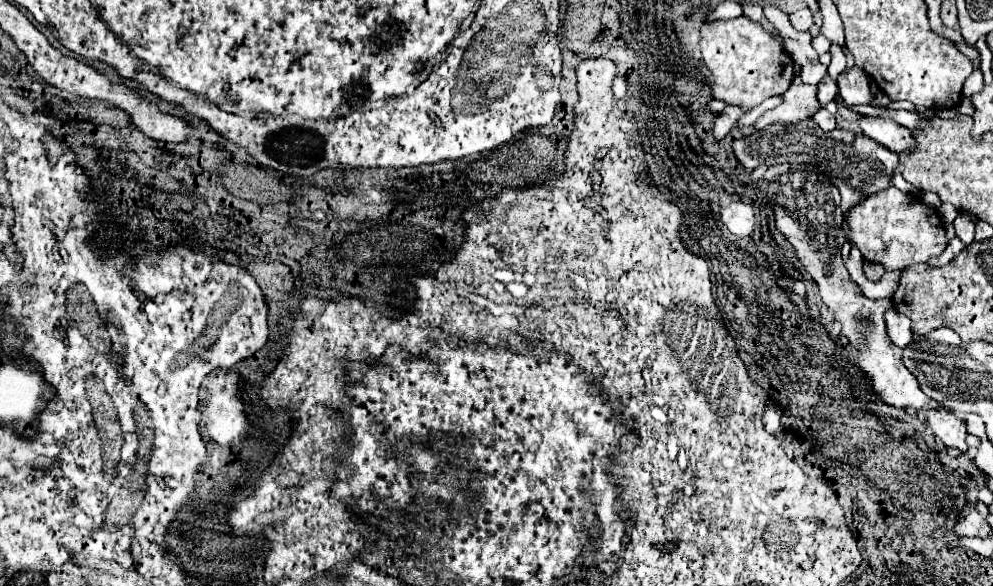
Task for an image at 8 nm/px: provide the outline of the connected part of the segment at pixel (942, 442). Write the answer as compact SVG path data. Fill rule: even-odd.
M935 409L927 415L927 421L939 447L957 447L961 449L961 453L967 451L967 423L959 419L953 411Z

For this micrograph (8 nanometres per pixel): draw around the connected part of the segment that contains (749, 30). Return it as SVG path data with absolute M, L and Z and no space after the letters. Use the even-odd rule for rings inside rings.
M745 15L735 17L735 19L727 19L727 21L717 19L717 21L703 23L703 27L701 27L701 53L703 53L703 63L711 71L713 97L721 99L729 105L741 105L745 111L763 103L771 95L783 95L793 81L791 55L785 51L785 47L775 37L771 37L767 31L763 31L761 25L749 21Z

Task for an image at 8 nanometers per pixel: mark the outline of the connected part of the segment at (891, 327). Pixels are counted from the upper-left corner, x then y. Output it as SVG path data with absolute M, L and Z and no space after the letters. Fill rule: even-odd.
M887 309L885 311L885 321L887 321L887 331L889 331L889 337L895 345L899 345L901 349L905 349L913 335L911 335L911 323L907 317L903 317L899 311L895 309Z

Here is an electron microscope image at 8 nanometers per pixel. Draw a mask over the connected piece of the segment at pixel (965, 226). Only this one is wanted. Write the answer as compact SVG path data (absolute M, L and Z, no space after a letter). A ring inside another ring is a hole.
M959 213L959 217L953 221L953 227L955 227L957 237L959 237L965 245L969 245L969 243L973 241L973 237L975 237L975 219L973 219L973 215L969 215L969 213Z

